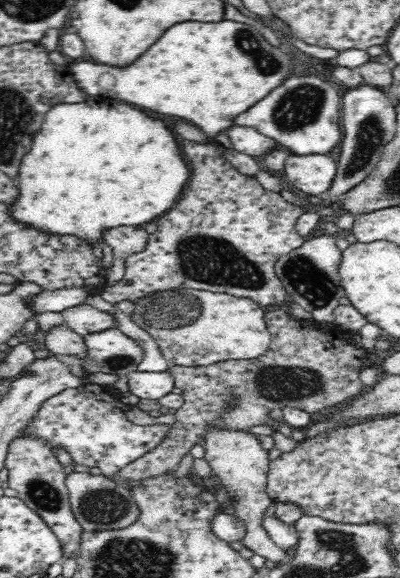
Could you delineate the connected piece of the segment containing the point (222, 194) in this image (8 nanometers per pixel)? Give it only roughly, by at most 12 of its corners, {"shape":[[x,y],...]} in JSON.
{"shape":[[182,141],[192,171],[111,304],[192,288],[287,301],[300,205]]}

